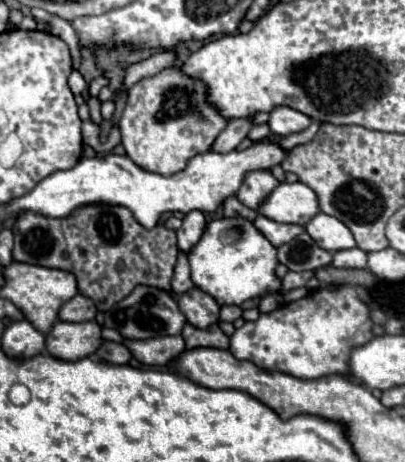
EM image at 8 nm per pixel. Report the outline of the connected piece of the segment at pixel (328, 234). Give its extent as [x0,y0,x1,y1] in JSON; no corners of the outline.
[305,213,355,251]

